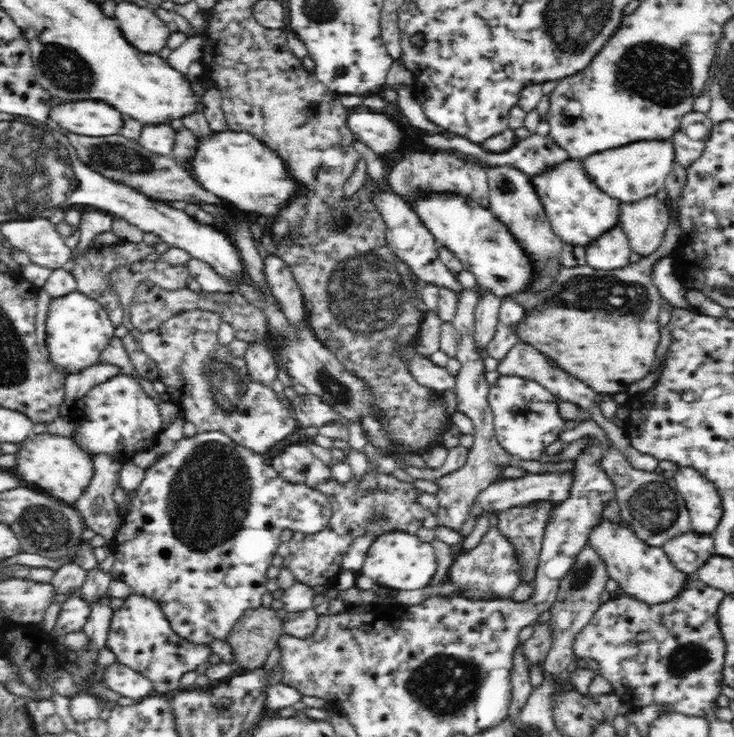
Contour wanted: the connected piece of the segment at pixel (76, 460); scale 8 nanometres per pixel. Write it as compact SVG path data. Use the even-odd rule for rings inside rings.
M32 430L15 443L14 464L16 466L13 471L20 478L32 483L37 490L75 505L79 494L89 483L93 473L91 456L86 454L74 439L49 431Z

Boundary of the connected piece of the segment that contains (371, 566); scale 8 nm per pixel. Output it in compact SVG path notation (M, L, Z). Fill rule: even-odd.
M400 529L376 535L365 550L359 574L376 580L377 586L388 586L398 591L409 591L424 587L434 572L435 552L431 542L421 542L414 533Z

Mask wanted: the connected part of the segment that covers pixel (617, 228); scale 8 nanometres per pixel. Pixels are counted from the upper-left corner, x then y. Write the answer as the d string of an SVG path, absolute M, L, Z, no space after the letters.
M619 221L585 242L583 247L586 263L600 270L628 265L632 252L624 227Z

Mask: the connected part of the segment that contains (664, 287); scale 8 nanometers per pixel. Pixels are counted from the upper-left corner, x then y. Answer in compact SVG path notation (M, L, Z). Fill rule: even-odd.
M671 253L660 255L659 260L652 266L652 280L658 288L660 295L669 301L672 306L682 306L682 308L691 308L686 300L686 292L677 280L673 268L674 258Z

